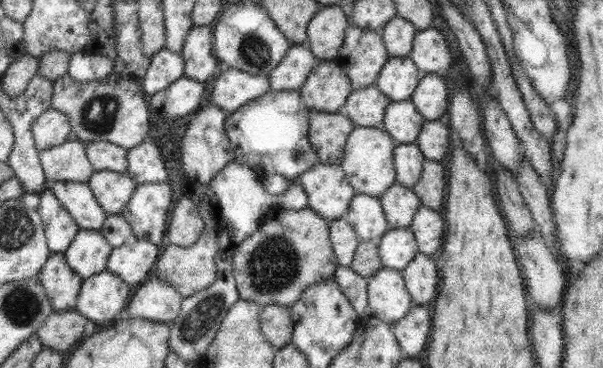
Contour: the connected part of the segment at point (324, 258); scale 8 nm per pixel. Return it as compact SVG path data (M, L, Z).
M310 206L300 210L270 208L268 214L262 218L260 228L238 245L233 259L233 273L239 297L242 300L251 300L261 307L266 304L279 304L289 308L300 300L302 292L310 284L332 280L337 266L329 235L329 222L318 216Z

